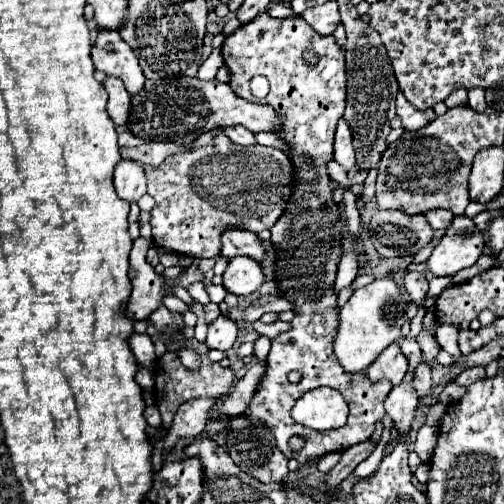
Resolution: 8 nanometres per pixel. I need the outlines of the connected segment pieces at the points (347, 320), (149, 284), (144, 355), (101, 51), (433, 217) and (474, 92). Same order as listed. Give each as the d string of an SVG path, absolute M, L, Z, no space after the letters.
M392 278L374 280L350 296L340 310L340 324L334 336L334 354L348 374L364 372L396 338L400 338L400 328L404 324L402 314L406 312L408 300L410 296L406 290Z
M136 238L130 252L130 280L132 296L128 300L128 314L136 320L146 320L162 300L172 294L172 288L166 288L166 280L156 274L156 270L146 262L148 240Z
M134 334L130 338L130 348L138 360L138 364L150 368L156 360L156 348L154 348L154 342L148 334Z
M98 30L98 36L92 44L92 60L96 70L120 78L132 96L144 88L146 76L140 70L138 58L118 32Z
M428 210L424 216L426 216L426 220L430 222L432 230L448 228L450 222L452 222L452 218L454 218L454 214L452 214L450 210Z
M472 88L472 90L468 90L468 106L474 112L484 112L488 108L486 100L484 100L484 88Z

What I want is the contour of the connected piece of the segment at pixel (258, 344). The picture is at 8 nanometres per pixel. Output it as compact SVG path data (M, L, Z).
M260 336L260 338L254 342L254 356L256 356L258 360L266 360L268 350L270 350L270 338Z

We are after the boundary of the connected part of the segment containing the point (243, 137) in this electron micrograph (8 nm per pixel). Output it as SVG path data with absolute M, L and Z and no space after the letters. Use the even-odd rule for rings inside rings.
M230 126L230 128L224 128L224 134L238 146L252 146L256 144L256 138L250 130L246 130L244 126Z

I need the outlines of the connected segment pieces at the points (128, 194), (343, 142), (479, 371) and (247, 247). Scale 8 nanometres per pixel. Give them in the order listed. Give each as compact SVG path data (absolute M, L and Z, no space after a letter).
M122 158L114 170L114 186L120 198L136 202L146 194L146 174L144 166L136 160Z
M344 118L338 122L338 128L336 128L336 138L334 138L334 160L350 170L354 168L356 164L356 158L354 158L354 150L352 150L352 134L348 130L348 124L344 122Z
M474 366L474 368L466 368L462 374L456 376L456 384L462 384L462 386L470 386L478 380L486 378L486 366Z
M228 230L222 238L222 254L226 258L250 256L254 260L260 260L266 254L266 248L264 242L248 230Z

